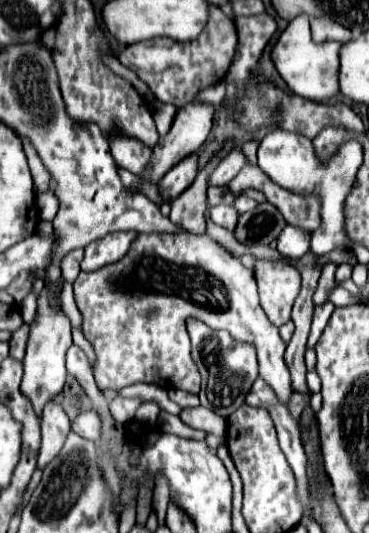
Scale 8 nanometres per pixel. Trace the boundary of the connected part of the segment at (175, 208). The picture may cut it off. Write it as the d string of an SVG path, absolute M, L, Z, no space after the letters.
M225 150L213 158L209 162L209 166L205 166L193 186L189 186L181 196L177 196L171 204L171 222L181 226L183 230L195 230L195 232L203 232L205 230L205 210L207 210L207 198L205 198L205 192L207 192L207 176L209 172L217 166L217 162L223 158L223 154L227 154Z

